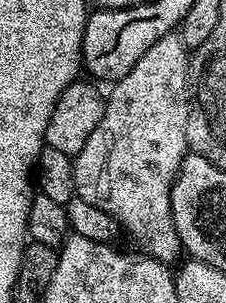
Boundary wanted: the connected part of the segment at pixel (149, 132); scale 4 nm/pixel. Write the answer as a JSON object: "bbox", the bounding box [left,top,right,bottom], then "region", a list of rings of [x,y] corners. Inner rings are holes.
{"bbox":[35,33,191,264],"region":[[[180,33],[155,40],[139,64],[112,83],[113,91],[105,98],[103,120],[83,144],[83,152],[72,158],[63,152],[42,149],[35,167],[40,193],[64,207],[76,195],[87,204],[95,204],[95,208],[103,208],[124,233],[129,233],[140,253],[173,264],[183,254],[173,227],[171,188],[189,150],[190,78],[191,54]]]}

